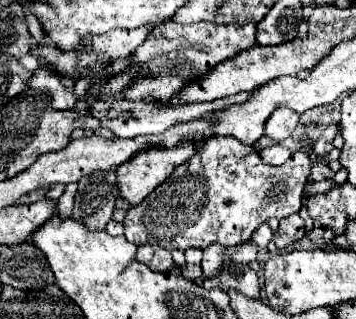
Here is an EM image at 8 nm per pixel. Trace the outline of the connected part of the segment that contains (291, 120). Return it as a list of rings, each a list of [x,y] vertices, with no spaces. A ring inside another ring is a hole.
[[[277,108],[265,124],[265,136],[281,142],[281,140],[291,136],[291,132],[297,124],[299,124],[299,114],[297,112],[291,112],[289,108]]]

